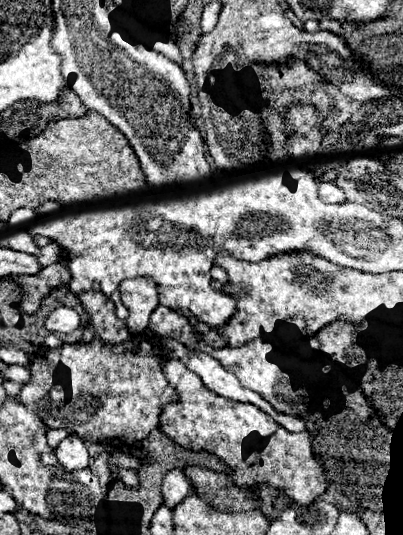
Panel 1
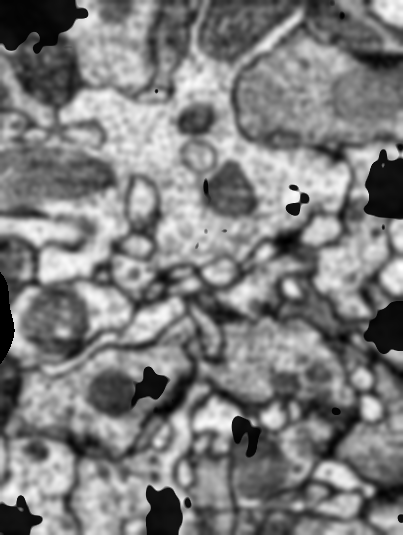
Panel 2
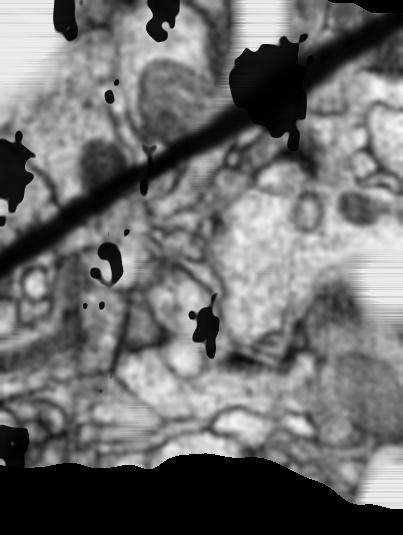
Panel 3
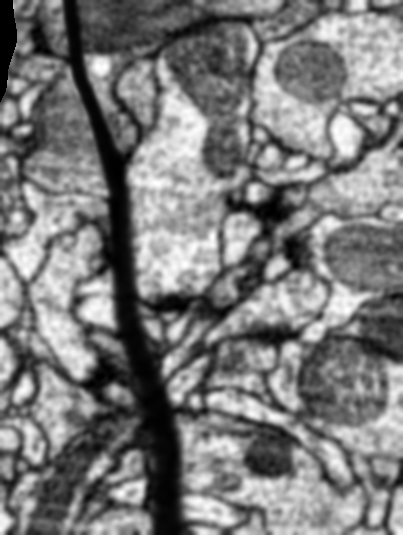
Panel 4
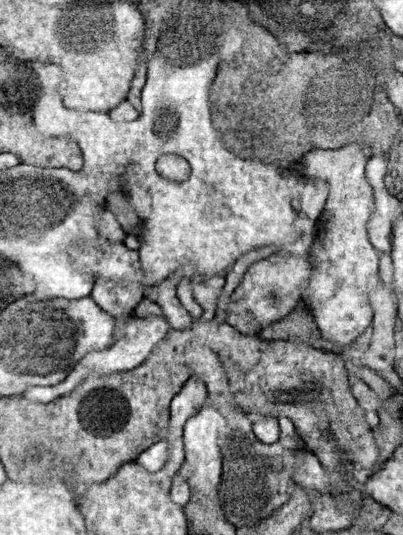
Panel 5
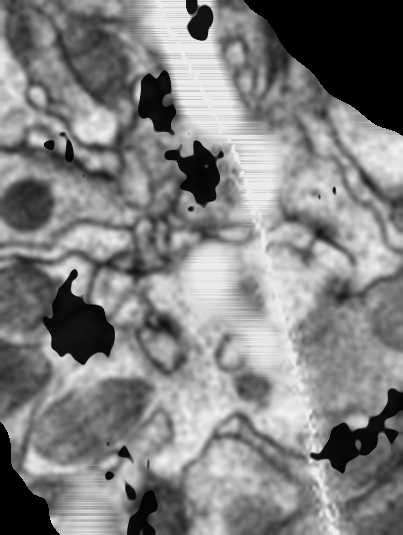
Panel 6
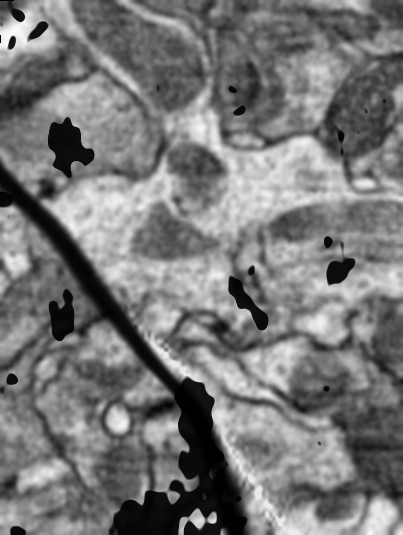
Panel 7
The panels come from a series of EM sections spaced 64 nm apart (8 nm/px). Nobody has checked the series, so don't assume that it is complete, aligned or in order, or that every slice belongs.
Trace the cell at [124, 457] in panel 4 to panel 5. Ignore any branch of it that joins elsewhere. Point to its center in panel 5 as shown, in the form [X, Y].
[289, 440]

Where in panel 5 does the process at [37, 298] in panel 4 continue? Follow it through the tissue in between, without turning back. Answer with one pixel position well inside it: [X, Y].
[341, 246]

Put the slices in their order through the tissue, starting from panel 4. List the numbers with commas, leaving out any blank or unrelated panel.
4, 3, 5, 6, 2, 7, 1

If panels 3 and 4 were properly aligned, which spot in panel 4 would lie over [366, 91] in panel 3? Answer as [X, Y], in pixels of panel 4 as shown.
[341, 160]

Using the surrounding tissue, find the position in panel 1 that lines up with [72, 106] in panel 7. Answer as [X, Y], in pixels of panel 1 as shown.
[67, 142]

